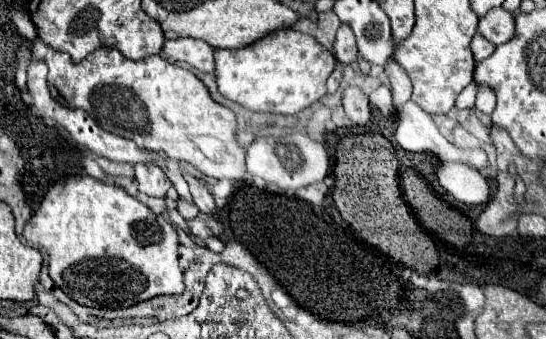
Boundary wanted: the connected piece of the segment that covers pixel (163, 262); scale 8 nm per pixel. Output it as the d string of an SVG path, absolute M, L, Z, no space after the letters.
M69 175L57 183L51 185L51 189L47 191L47 195L43 197L39 209L33 213L33 217L25 223L25 229L23 229L23 237L27 241L31 241L35 247L39 249L45 249L47 253L47 259L49 259L49 275L51 279L55 281L57 287L61 287L71 299L75 299L77 303L81 305L87 305L87 307L99 307L99 309L125 309L125 307L131 307L139 301L145 301L145 299L151 299L151 297L157 297L157 295L173 295L173 293L181 293L183 291L183 271L179 267L179 255L177 255L177 245L179 245L179 239L177 239L177 233L175 229L171 227L171 223L167 223L161 215L155 215L147 205L143 205L141 201L137 201L135 197L131 197L125 189L121 187L115 187L115 185L109 185L109 183L103 183L103 181L97 181L89 175Z

